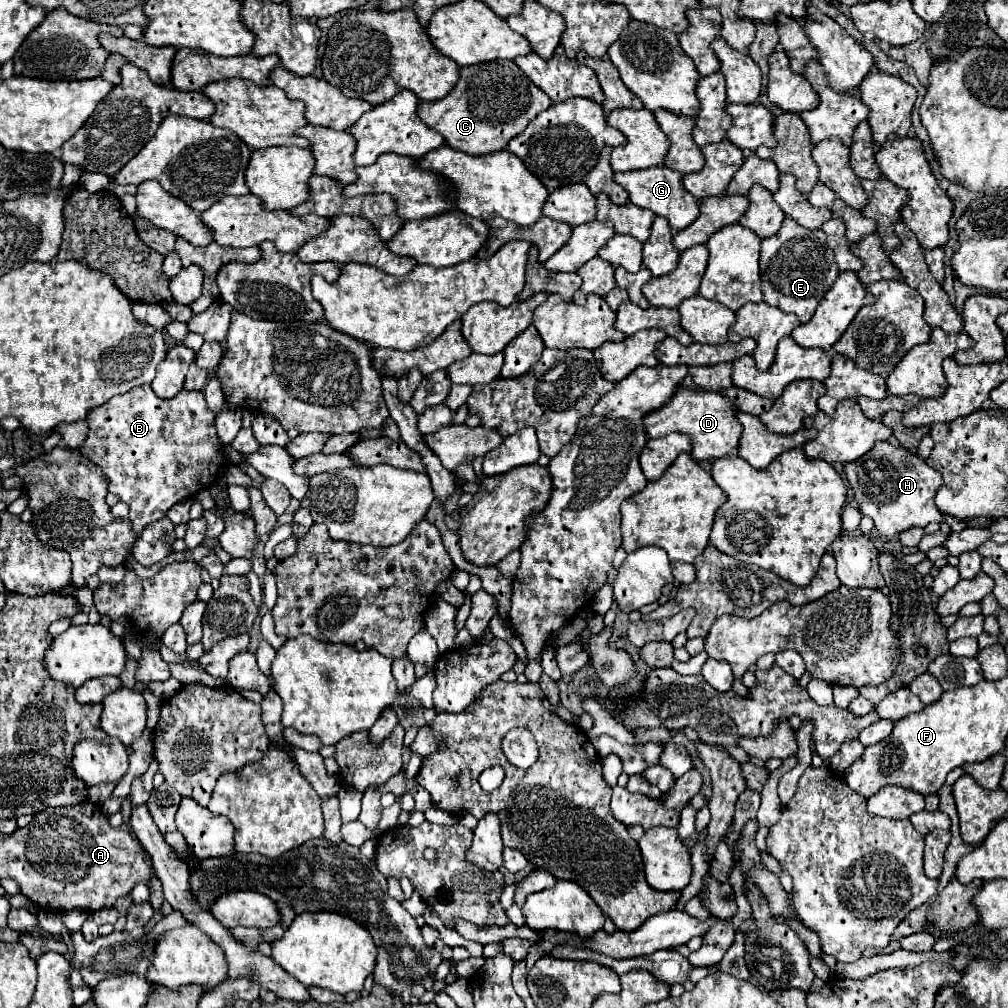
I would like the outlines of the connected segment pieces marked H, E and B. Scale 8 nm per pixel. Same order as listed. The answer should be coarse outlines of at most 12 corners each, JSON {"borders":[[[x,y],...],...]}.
{"borders":[[[889,442],[843,472],[881,536],[945,522],[941,474]],[[791,218],[761,242],[763,302],[811,320],[839,268]],[[149,384],[85,420],[75,452],[133,532],[227,466],[203,392]]]}

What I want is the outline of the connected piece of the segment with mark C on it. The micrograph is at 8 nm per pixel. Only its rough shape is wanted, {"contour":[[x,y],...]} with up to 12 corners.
{"contour":[[513,60],[461,68],[419,116],[471,156],[505,150],[551,104]]}

